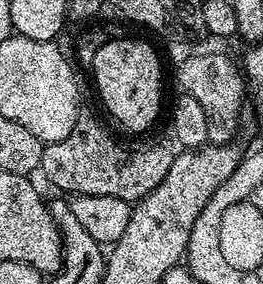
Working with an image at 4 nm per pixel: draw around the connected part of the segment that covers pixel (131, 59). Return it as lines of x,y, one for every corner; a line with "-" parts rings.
110,36
103,47
96,52
91,68
93,81
97,84
97,93
105,104
105,109
125,129
141,133
153,125
153,120
161,113
161,57
145,41
137,37

